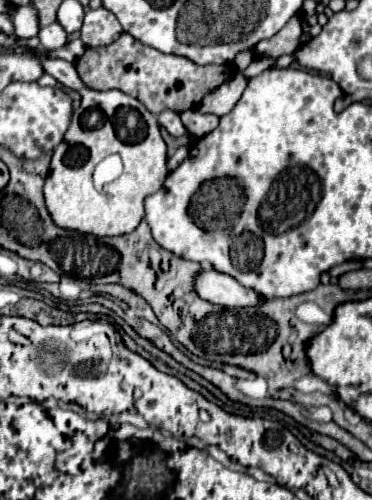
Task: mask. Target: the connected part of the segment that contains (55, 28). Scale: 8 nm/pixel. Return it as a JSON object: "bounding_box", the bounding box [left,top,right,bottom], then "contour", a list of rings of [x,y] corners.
{"bounding_box":[38,23,68,51],"contour":[[[52,23],[52,25],[40,29],[38,39],[40,39],[40,45],[42,45],[46,51],[56,51],[56,49],[60,49],[60,47],[66,45],[68,35],[66,35],[66,31],[60,27],[60,23]]]}

